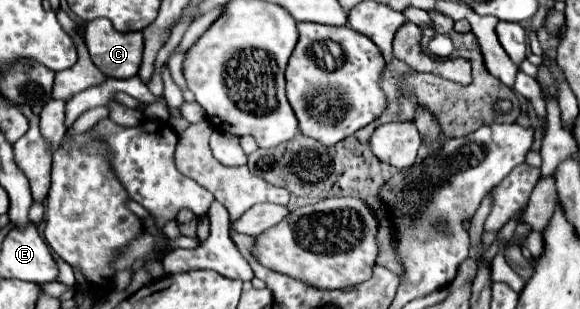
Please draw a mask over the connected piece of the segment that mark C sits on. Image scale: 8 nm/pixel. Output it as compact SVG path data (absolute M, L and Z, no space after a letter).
M94 19L84 27L84 43L92 63L108 77L128 79L142 63L144 39L140 31L120 33L108 19Z

